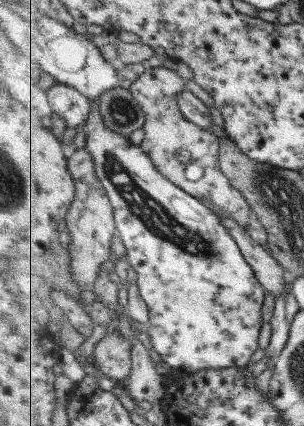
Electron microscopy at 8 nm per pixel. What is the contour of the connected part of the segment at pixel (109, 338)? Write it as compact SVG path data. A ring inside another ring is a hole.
M105 334L98 341L91 361L106 377L122 381L131 376L132 342L120 334Z

